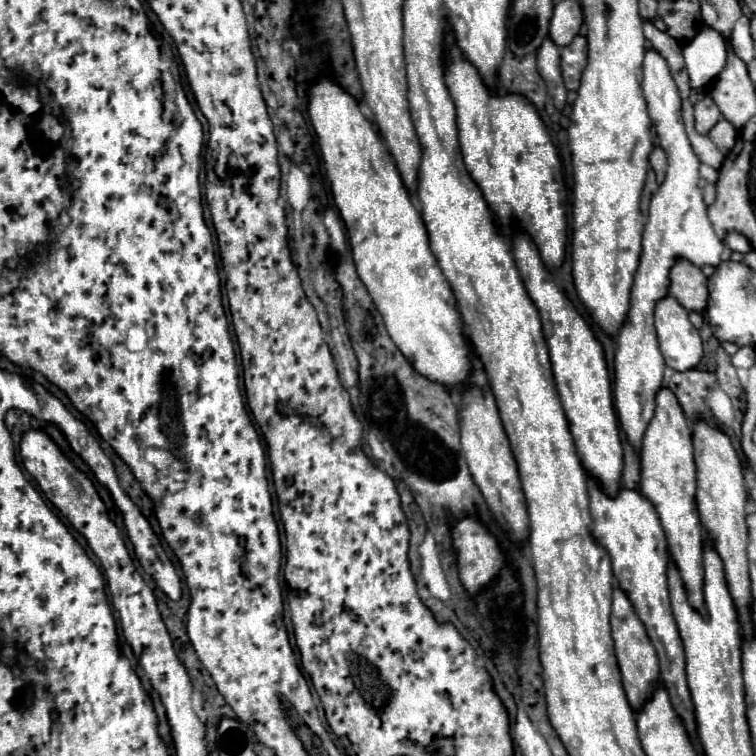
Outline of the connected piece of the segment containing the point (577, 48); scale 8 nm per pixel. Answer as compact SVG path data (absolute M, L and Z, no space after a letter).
M574 37L574 41L560 49L562 55L562 77L568 91L576 91L580 87L580 77L588 59L588 43L584 37Z

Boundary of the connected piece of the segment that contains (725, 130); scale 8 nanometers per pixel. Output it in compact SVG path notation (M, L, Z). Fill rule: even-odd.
M720 121L718 125L714 125L714 129L710 129L710 133L708 133L708 137L710 137L710 141L722 151L722 153L726 153L726 151L730 151L732 147L734 147L734 141L736 141L736 129L728 123L728 121Z

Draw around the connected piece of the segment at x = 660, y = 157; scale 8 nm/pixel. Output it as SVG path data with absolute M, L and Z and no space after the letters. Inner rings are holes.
M660 147L652 149L652 153L650 153L650 167L654 169L656 179L660 181L664 177L664 173L666 173L666 155L664 155L664 151Z

